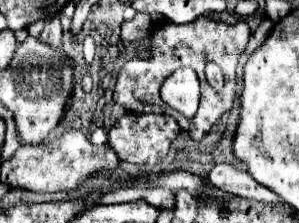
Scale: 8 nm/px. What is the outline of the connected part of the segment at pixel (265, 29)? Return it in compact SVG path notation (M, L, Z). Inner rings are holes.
M265 19L251 35L246 49L240 56L239 63L236 69L236 84L238 85L239 92L237 98L240 101L241 90L243 87L243 71L246 61L248 61L250 54L253 53L264 41L267 39L268 35L271 33L274 27L274 23L271 19Z

